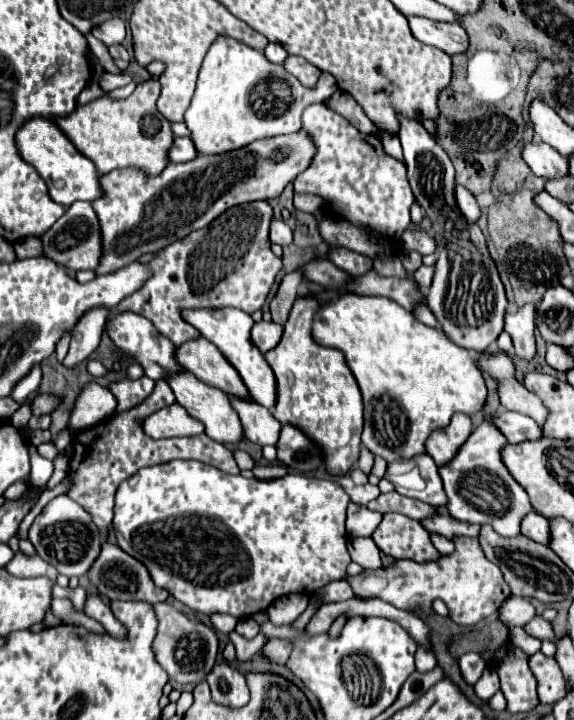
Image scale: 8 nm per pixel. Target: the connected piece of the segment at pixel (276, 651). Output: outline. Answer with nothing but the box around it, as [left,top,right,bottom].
[264,638,292,664]

